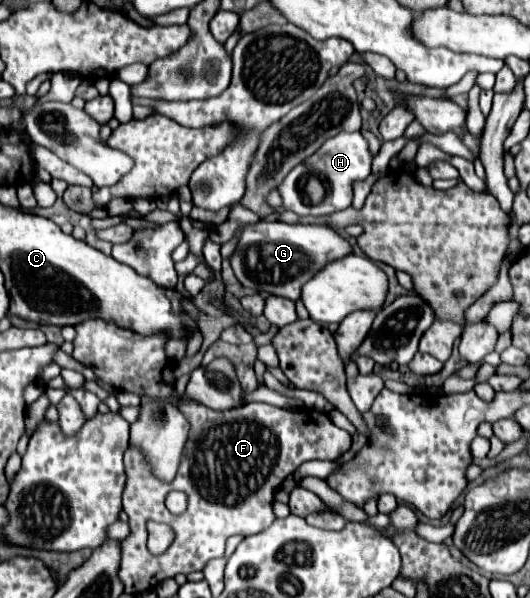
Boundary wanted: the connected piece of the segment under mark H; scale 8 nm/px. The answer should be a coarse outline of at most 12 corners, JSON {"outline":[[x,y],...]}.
{"outline":[[339,132],[277,186],[283,208],[327,216],[349,208],[371,174],[361,132]]}

